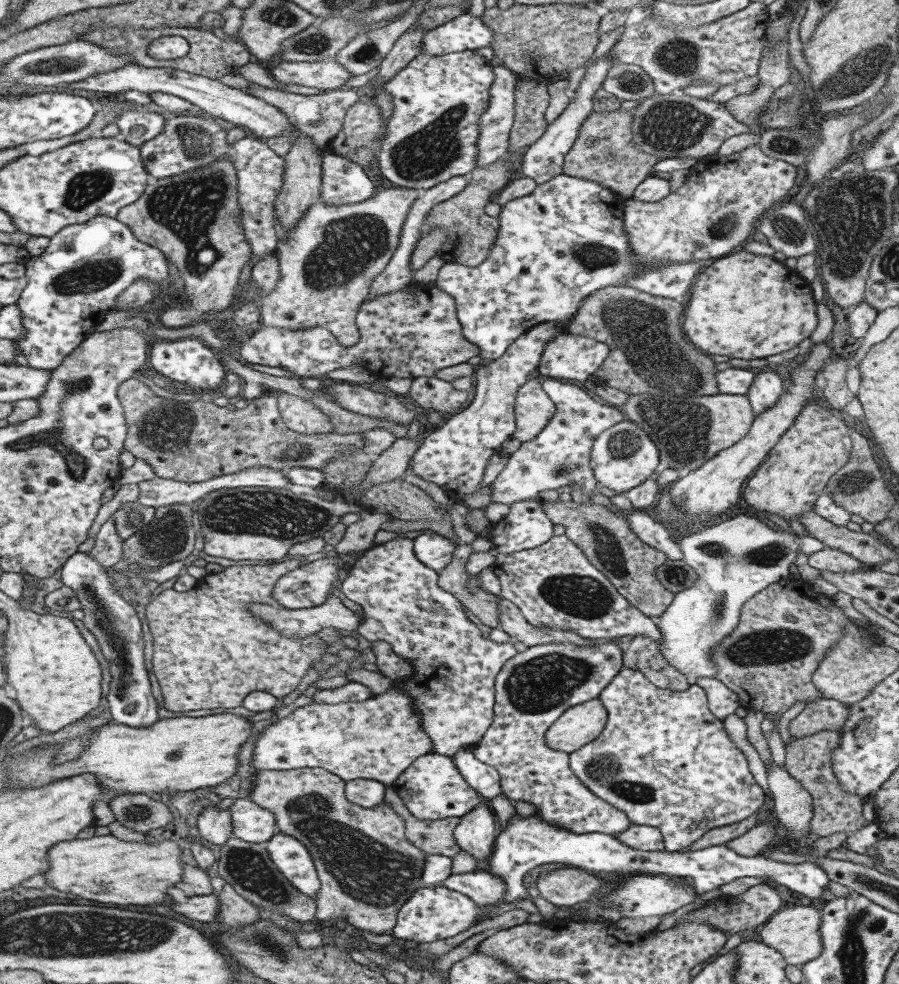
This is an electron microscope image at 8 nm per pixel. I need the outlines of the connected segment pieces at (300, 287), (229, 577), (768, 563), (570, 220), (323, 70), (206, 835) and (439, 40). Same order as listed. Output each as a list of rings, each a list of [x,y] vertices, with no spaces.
[[[392,186],[378,188],[375,195],[357,204],[329,206],[319,201],[307,206],[287,234],[285,231],[282,232],[282,224],[275,217],[273,210],[272,221],[276,236],[274,252],[278,261],[280,280],[277,281],[274,290],[261,297],[259,321],[266,327],[287,330],[304,330],[312,326],[321,326],[326,328],[342,347],[354,345],[358,339],[354,321],[358,306],[364,302],[371,281],[383,271],[395,252],[407,211],[419,194],[409,188]]]
[[[289,559],[287,560],[287,562],[285,561],[279,561],[278,563],[269,563],[269,566],[229,566],[229,567],[223,567],[222,571],[220,571],[219,573],[207,573],[203,578],[200,578],[198,580],[198,583],[196,584],[196,587],[193,588],[193,590],[188,590],[187,592],[177,592],[175,589],[164,589],[163,591],[161,591],[157,596],[152,597],[152,600],[148,600],[148,601],[144,601],[144,604],[142,605],[143,611],[145,612],[145,618],[147,620],[147,625],[149,626],[149,633],[151,634],[153,643],[152,643],[152,659],[151,659],[151,665],[152,665],[152,672],[155,675],[155,678],[157,679],[157,683],[159,683],[159,688],[160,688],[160,692],[161,692],[161,696],[163,697],[163,707],[165,707],[167,710],[170,710],[171,712],[187,712],[187,710],[199,710],[201,708],[201,710],[207,710],[207,708],[213,708],[215,710],[222,710],[224,708],[235,708],[235,706],[239,706],[241,704],[241,701],[243,700],[243,697],[246,694],[249,694],[249,692],[253,692],[253,691],[265,691],[268,692],[269,694],[272,694],[275,698],[279,698],[281,696],[286,696],[287,694],[293,692],[295,690],[295,688],[297,688],[297,685],[299,684],[301,678],[306,674],[308,669],[311,669],[311,663],[312,662],[318,662],[319,656],[321,654],[323,654],[323,651],[326,650],[327,648],[327,644],[325,644],[325,642],[322,642],[321,640],[319,640],[317,638],[317,633],[315,633],[315,635],[311,634],[309,636],[305,636],[304,638],[301,637],[301,639],[287,639],[285,637],[283,637],[283,635],[281,635],[281,633],[277,633],[277,631],[275,631],[275,629],[273,629],[273,627],[271,627],[271,625],[269,625],[269,623],[263,623],[263,621],[261,621],[261,619],[259,619],[259,617],[253,617],[253,615],[251,615],[251,613],[249,613],[249,605],[251,604],[267,604],[269,606],[271,606],[271,608],[281,608],[281,610],[285,610],[283,609],[283,606],[279,606],[277,605],[277,603],[275,603],[275,601],[273,601],[272,596],[270,596],[270,590],[273,588],[273,583],[280,577],[283,576],[283,574],[285,574],[286,572],[289,572],[290,570],[293,570],[294,568],[297,568],[299,566],[299,564],[301,564],[301,562],[295,560],[295,559]]]
[[[745,514],[724,517],[702,531],[679,536],[676,542],[682,552],[683,562],[695,571],[696,579],[692,585],[689,585],[689,588],[674,593],[671,604],[667,606],[661,616],[654,619],[655,626],[661,634],[661,641],[656,645],[657,650],[664,656],[665,662],[673,666],[679,674],[683,674],[689,684],[693,684],[697,678],[715,679],[717,671],[713,669],[710,653],[713,652],[713,646],[721,644],[721,640],[735,630],[735,626],[739,624],[740,611],[744,603],[756,592],[787,577],[789,564],[794,562],[797,552],[810,555],[825,546],[824,543],[809,535],[791,534],[783,529],[773,530],[757,518]]]
[[[565,173],[553,176],[545,183],[535,186],[535,189],[527,196],[518,197],[515,200],[509,200],[507,204],[503,204],[498,214],[498,229],[494,236],[493,244],[489,247],[487,258],[483,260],[478,266],[465,267],[456,263],[444,263],[439,269],[433,285],[439,290],[446,292],[452,296],[455,303],[455,314],[460,324],[460,334],[467,343],[471,343],[473,349],[477,349],[479,358],[485,360],[495,360],[505,352],[505,349],[511,344],[521,333],[526,331],[529,327],[538,325],[545,321],[562,321],[569,315],[577,312],[576,308],[579,307],[581,300],[591,292],[596,291],[598,288],[606,286],[625,286],[629,282],[630,287],[637,289],[647,294],[673,299],[674,301],[685,304],[688,300],[689,286],[691,286],[695,276],[710,266],[713,260],[701,260],[687,263],[667,263],[665,265],[635,265],[635,255],[630,252],[626,232],[622,227],[622,210],[626,200],[621,201],[617,199],[615,193],[611,193],[609,189],[597,185],[593,180],[583,180],[582,178],[571,177]]]
[[[331,59],[319,62],[287,62],[281,61],[270,70],[269,76],[277,81],[277,84],[297,84],[297,86],[307,86],[307,88],[318,88],[329,91],[337,88],[345,88],[344,82],[352,77],[340,64]]]
[[[216,807],[201,811],[195,820],[195,830],[202,840],[207,840],[215,846],[223,846],[225,841],[232,836],[231,819],[226,811],[218,811]]]
[[[462,12],[453,20],[427,31],[420,42],[420,52],[431,56],[461,52],[489,46],[492,41],[492,32],[482,22],[480,17],[471,16]]]

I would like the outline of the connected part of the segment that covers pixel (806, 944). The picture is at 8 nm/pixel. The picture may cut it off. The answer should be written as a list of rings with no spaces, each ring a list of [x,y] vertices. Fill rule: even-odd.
[[[789,905],[783,910],[773,913],[756,930],[756,939],[774,948],[785,961],[785,964],[801,966],[808,960],[813,960],[821,952],[821,941],[818,933],[820,923],[819,910],[811,906]]]

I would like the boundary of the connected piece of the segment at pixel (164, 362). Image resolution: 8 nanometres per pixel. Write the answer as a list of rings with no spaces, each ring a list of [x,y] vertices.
[[[184,338],[177,340],[158,340],[149,346],[149,361],[151,368],[163,378],[181,382],[185,386],[207,391],[214,388],[227,373],[225,366],[218,360],[215,353],[198,338]]]

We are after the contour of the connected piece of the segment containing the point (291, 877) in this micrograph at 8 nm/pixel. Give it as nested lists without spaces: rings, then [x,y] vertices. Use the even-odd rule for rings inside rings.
[[[277,832],[264,845],[269,858],[295,890],[316,897],[320,882],[307,849],[288,834]]]

